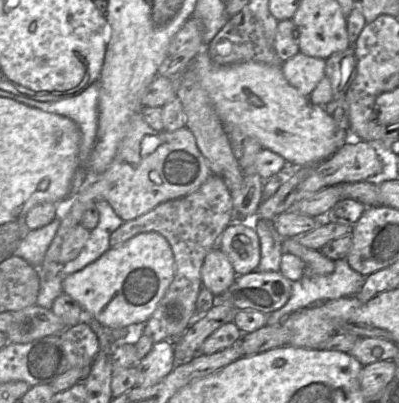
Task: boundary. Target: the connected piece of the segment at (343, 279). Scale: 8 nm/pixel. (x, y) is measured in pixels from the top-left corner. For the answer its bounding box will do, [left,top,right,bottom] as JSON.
[267,258,365,325]

